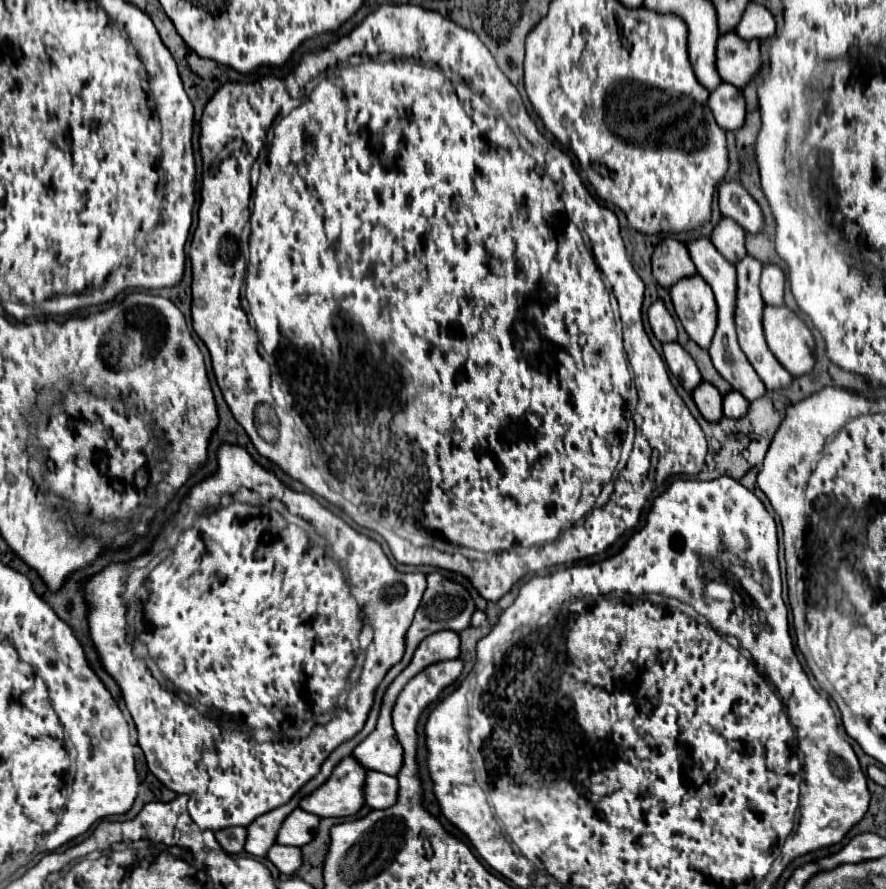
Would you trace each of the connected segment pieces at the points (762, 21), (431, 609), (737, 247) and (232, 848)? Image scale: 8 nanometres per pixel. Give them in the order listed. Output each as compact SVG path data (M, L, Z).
M751 2L747 6L739 26L735 28L735 32L745 40L753 40L753 38L765 40L775 34L775 26L777 26L775 16L765 6Z
M431 572L427 576L427 590L415 612L415 620L407 632L407 642L423 642L423 638L439 632L439 630L463 632L465 628L471 626L471 616L475 610L477 610L475 602L463 584L459 584L451 578L443 578L443 574L439 574L439 572Z
M723 218L719 222L719 226L711 234L711 242L731 264L735 264L747 256L745 230L731 218Z
M225 828L225 830L215 832L215 836L225 852L239 854L243 852L243 846L247 840L247 828Z

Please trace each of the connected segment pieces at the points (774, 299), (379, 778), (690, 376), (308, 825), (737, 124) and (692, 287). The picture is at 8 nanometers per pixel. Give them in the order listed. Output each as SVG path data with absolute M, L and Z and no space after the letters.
M769 264L763 268L761 274L761 294L765 304L769 306L783 306L785 304L785 272L777 264Z
M375 770L367 772L365 780L365 804L369 808L389 808L395 804L399 794L399 782L395 776L379 774Z
M677 342L663 344L663 356L665 356L669 370L681 380L681 384L687 392L693 392L703 382L703 378L699 378L695 360Z
M297 808L295 812L291 812L285 818L285 822L279 830L277 842L285 844L285 846L305 846L305 844L309 844L315 838L315 832L319 828L319 820L321 820L319 816Z
M721 84L709 98L715 120L725 130L739 130L745 124L745 98L735 86Z
M691 276L671 286L671 298L675 312L687 334L701 348L707 350L715 334L715 318L717 318L715 294L711 294L711 286L707 286L703 278Z

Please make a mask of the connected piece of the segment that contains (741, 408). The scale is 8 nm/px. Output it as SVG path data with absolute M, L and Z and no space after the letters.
M731 390L725 398L723 398L723 414L727 418L743 418L749 410L749 402L743 398L743 394Z

